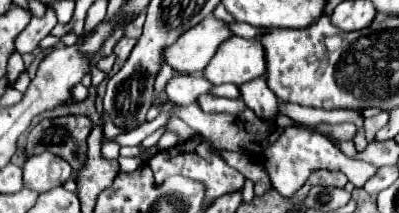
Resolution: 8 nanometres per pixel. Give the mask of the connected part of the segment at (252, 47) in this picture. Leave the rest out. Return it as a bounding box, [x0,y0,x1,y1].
[205,36,265,86]

